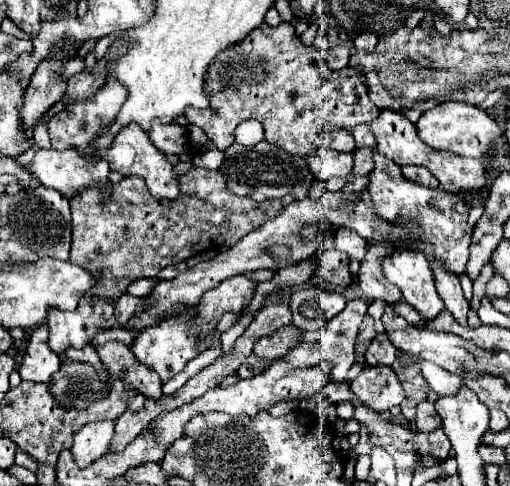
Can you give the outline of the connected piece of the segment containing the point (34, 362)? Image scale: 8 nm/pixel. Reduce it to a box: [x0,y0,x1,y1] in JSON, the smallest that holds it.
[20,327,60,383]

